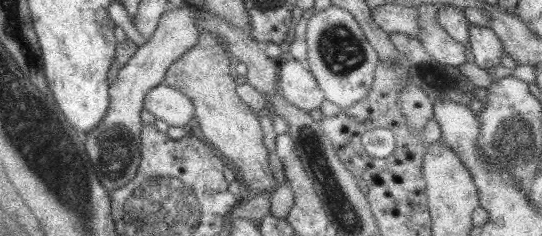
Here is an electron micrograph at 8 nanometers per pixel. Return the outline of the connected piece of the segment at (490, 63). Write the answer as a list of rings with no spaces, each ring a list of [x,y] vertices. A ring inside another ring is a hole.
[[[469,23],[467,31],[473,62],[486,70],[501,66],[499,58],[504,52],[494,31],[490,27],[475,26],[472,23]]]

